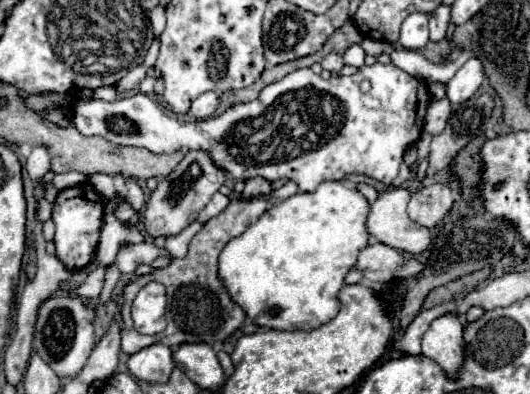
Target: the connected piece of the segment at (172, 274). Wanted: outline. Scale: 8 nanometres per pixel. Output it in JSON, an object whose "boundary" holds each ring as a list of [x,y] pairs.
{"boundary":[[[233,198],[229,206],[215,218],[211,218],[191,240],[189,252],[183,260],[173,260],[167,268],[155,270],[153,280],[165,284],[167,296],[169,296],[169,322],[167,330],[163,334],[155,336],[143,336],[139,334],[129,318],[129,304],[127,300],[133,300],[133,296],[139,292],[139,288],[147,282],[147,276],[137,278],[135,282],[129,282],[123,290],[123,306],[121,306],[121,316],[123,316],[123,330],[121,330],[121,350],[125,354],[135,354],[137,350],[143,350],[145,346],[153,344],[165,344],[169,348],[177,348],[183,344],[209,344],[209,346],[219,346],[223,344],[235,330],[245,320],[245,310],[237,306],[223,280],[217,276],[219,272],[219,252],[223,246],[233,238],[233,234],[243,234],[253,222],[259,220],[259,216],[267,210],[267,200],[265,198]]]}

